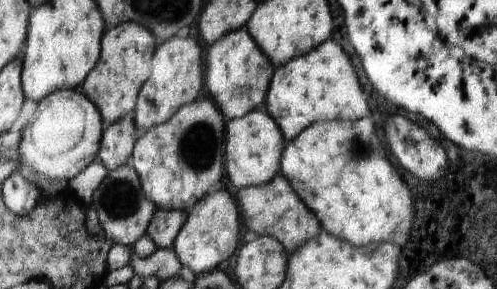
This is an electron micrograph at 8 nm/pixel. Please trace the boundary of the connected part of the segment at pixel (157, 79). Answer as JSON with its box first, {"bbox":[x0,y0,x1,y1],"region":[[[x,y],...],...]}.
{"bbox":[131,37,203,133],"region":[[[171,37],[169,41],[157,45],[151,73],[139,90],[135,109],[131,113],[138,133],[166,122],[181,106],[196,100],[203,89],[201,71],[201,47],[195,39]]]}

